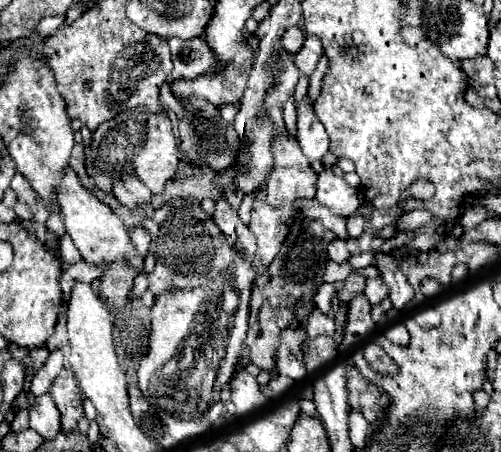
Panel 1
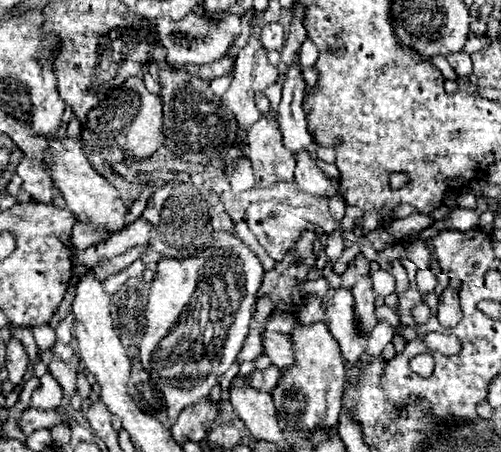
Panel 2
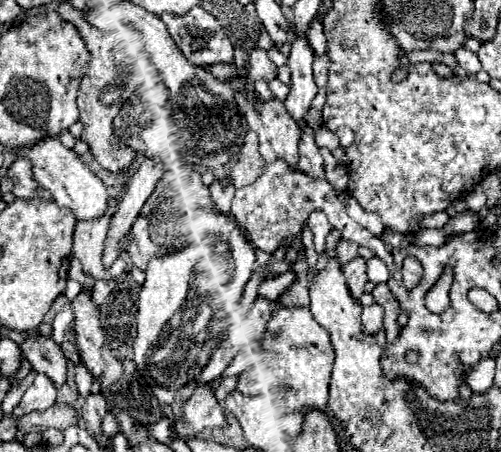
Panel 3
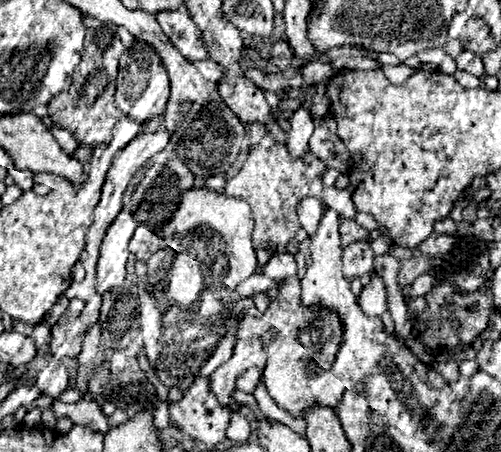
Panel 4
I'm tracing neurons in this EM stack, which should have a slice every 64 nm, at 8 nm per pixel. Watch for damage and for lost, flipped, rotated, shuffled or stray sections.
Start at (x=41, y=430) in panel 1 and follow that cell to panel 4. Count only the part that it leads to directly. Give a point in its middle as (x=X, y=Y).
(x=52, y=380)

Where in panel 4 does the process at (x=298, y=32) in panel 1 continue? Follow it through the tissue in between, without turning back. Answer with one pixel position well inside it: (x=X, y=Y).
(x=254, y=15)

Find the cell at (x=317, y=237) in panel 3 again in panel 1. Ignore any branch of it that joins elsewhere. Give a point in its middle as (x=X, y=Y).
(x=338, y=251)

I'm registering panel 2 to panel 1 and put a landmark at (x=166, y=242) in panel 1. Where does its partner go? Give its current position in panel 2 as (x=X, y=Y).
(x=170, y=224)

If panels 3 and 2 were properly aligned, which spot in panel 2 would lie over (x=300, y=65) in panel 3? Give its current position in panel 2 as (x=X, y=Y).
(x=293, y=68)

